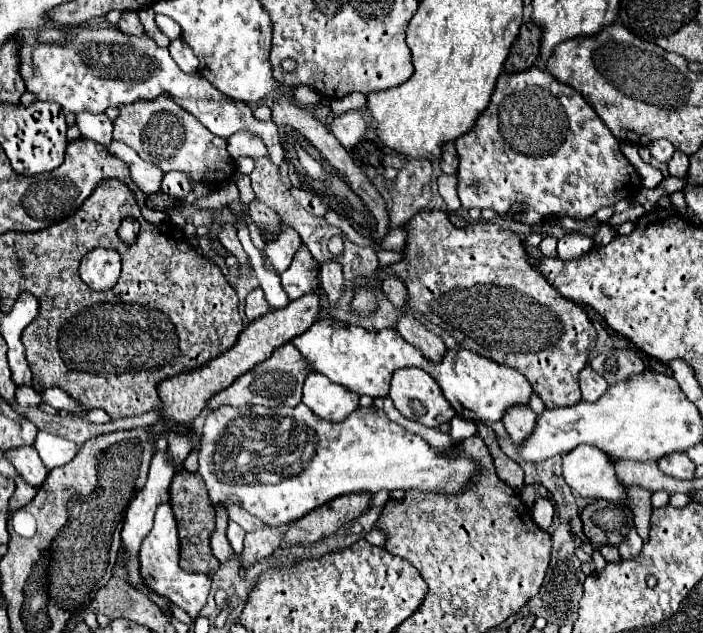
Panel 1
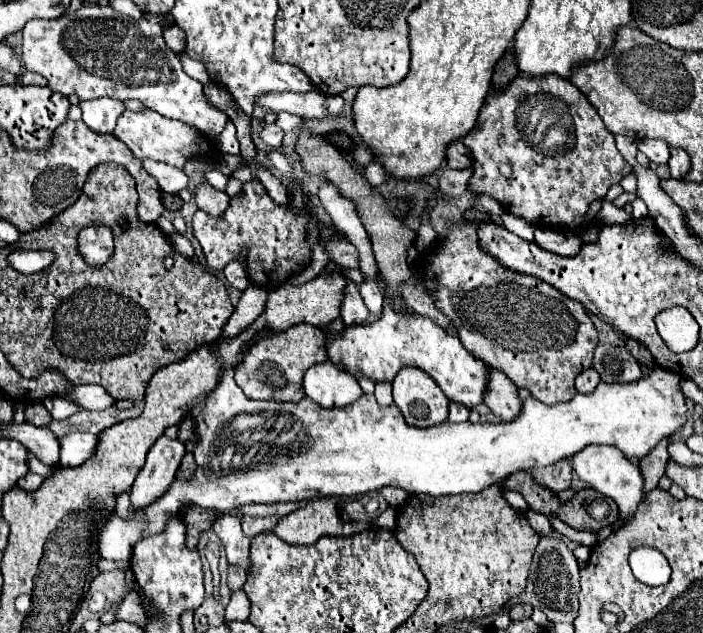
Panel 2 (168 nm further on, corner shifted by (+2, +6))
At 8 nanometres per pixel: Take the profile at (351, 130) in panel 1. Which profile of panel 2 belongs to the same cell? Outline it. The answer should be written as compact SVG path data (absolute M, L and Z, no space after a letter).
M316 89L308 93L270 93L262 95L258 99L260 107L266 107L274 113L286 111L298 117L308 117L308 119L326 119L328 109L326 109L326 97L318 93Z

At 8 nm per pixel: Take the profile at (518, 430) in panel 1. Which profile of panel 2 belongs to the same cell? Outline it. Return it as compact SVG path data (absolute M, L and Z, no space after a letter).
M490 369L490 391L486 391L486 405L502 421L512 421L522 411L522 401L518 397L518 387L500 371Z

